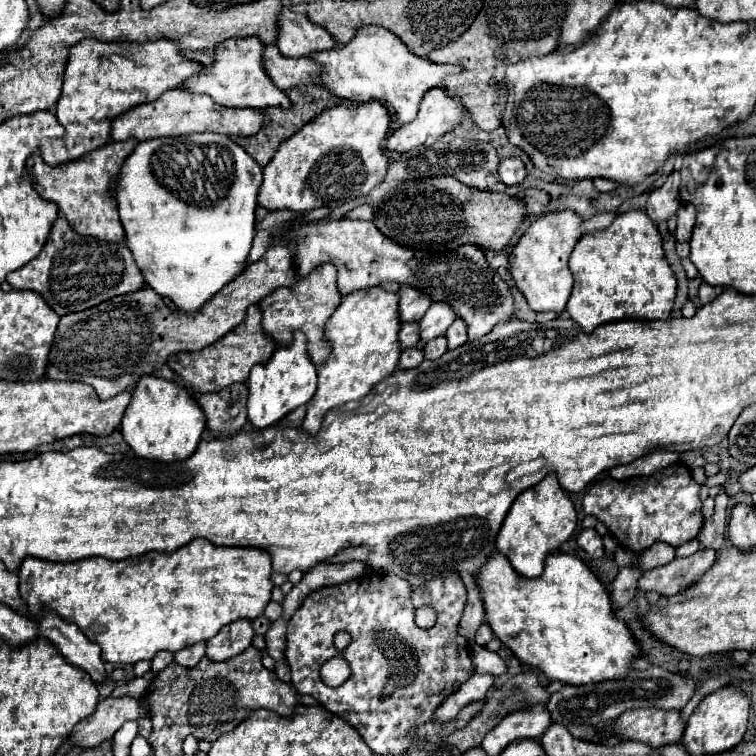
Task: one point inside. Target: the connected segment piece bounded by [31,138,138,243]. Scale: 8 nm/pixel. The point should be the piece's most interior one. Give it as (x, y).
(80, 189)

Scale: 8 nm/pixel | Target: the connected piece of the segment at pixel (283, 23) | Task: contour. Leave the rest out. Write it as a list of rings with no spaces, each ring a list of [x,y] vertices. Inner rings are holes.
[[[283,7],[277,25],[277,47],[285,57],[309,57],[313,51],[335,47],[335,41],[323,27],[311,23],[305,13],[291,7]]]

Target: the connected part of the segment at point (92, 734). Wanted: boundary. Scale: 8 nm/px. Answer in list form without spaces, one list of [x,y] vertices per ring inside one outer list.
[[[107,697],[99,701],[95,713],[89,719],[75,725],[75,729],[69,733],[69,739],[73,741],[73,745],[79,745],[79,747],[97,747],[103,741],[111,739],[117,733],[117,729],[131,719],[139,721],[141,735],[149,733],[151,727],[147,721],[141,721],[141,709],[137,699]]]

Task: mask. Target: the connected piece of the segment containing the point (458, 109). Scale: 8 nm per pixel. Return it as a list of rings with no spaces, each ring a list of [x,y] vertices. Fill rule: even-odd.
[[[429,89],[419,105],[417,117],[411,123],[395,129],[385,139],[385,149],[405,153],[413,147],[423,145],[429,137],[439,139],[447,131],[457,127],[463,111],[465,109],[461,107],[461,103],[457,99],[451,99],[443,89]]]

